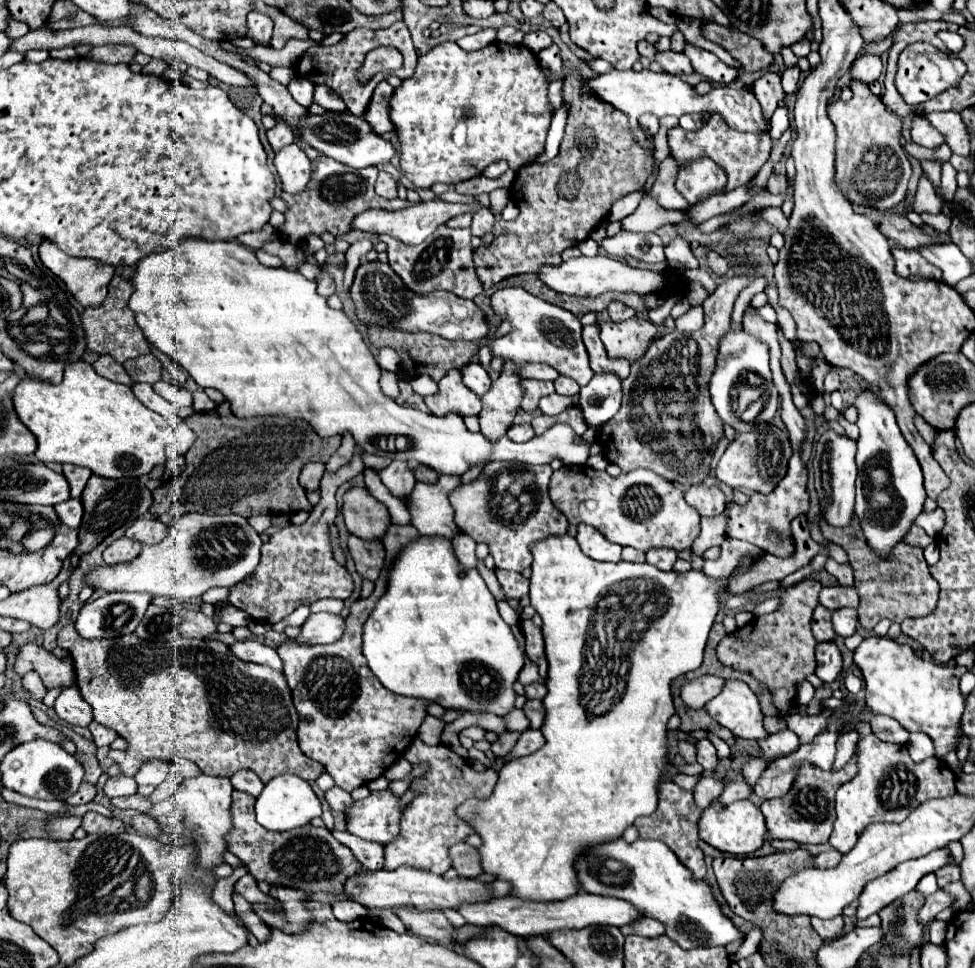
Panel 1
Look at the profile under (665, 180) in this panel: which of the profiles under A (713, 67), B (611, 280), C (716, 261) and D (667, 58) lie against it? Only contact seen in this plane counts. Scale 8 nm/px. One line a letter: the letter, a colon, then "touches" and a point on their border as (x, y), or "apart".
A: apart
B: apart
C: apart
D: apart

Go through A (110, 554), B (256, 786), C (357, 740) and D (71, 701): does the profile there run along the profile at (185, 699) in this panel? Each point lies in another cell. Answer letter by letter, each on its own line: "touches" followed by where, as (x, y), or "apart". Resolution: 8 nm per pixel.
A: apart
B: touches (253, 771)
C: touches (297, 725)
D: touches (86, 700)

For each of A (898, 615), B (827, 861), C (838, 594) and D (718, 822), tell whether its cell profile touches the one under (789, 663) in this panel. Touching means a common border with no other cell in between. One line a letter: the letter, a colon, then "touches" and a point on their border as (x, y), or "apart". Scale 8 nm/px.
A: apart
B: apart
C: touches (818, 594)
D: apart

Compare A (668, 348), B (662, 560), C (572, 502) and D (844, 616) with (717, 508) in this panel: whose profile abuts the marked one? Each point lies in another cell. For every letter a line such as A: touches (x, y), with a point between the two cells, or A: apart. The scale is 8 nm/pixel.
A: touches (692, 485)
B: apart
C: touches (691, 505)
D: apart

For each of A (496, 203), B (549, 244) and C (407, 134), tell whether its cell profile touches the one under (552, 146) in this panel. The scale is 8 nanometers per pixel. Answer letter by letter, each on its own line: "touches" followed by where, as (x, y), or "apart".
A: apart
B: touches (561, 140)
C: touches (545, 140)

